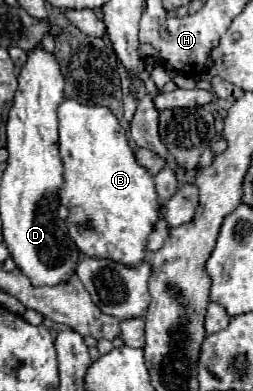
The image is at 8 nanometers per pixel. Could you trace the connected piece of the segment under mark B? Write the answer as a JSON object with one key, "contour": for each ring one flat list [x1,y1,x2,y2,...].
{"contour":[[64,99,58,107,58,151,64,161,64,183,60,187,60,205,68,209,66,227,76,247,88,257,108,257,124,265,138,265,146,257,146,237,158,221,160,199,154,189,154,177,136,161,128,145,126,131,108,107,84,105,76,99]]}

